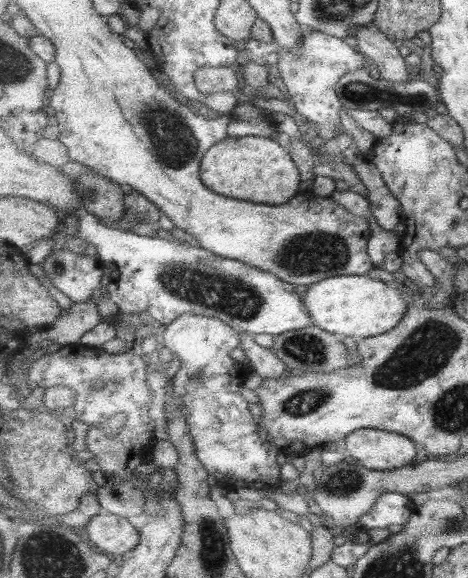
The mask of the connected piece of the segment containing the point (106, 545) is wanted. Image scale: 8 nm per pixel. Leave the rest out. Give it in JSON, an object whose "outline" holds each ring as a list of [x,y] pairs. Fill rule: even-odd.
{"outline":[[[107,512],[94,516],[85,530],[98,550],[122,559],[136,548],[142,538],[141,531],[127,518]]]}

